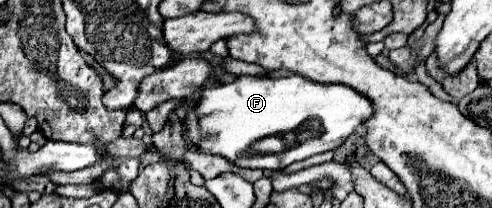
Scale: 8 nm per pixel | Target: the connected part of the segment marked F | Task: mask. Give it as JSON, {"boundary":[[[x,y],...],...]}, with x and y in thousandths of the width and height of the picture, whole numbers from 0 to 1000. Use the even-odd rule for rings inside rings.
{"boundary":[[[608,356],[579,375],[547,365],[486,365],[470,404],[445,404],[417,423],[404,481],[404,510],[380,548],[384,673],[400,692],[413,731],[449,740],[461,769],[478,779],[490,808],[535,808],[535,817],[575,817],[579,798],[620,769],[636,740],[689,712],[750,558],[758,548],[758,490],[701,404],[652,404]],[[543,654],[563,654],[575,683],[575,721],[563,740],[522,740],[510,731],[510,702]]]}

